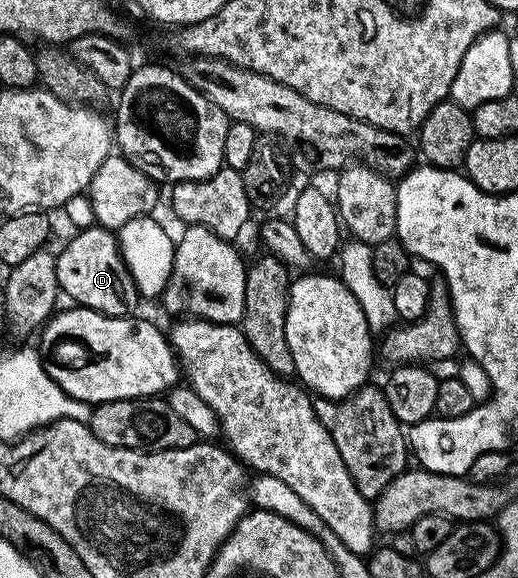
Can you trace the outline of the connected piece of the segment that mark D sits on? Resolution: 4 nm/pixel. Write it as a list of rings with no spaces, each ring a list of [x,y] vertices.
[[[94,225],[76,230],[74,234],[75,236],[64,245],[63,252],[59,251],[56,256],[57,281],[60,292],[64,296],[68,295],[72,304],[100,311],[103,315],[130,316],[131,310],[138,303],[141,303],[141,296],[133,277],[130,275],[126,261],[123,259],[116,232],[109,231],[106,227]]]

